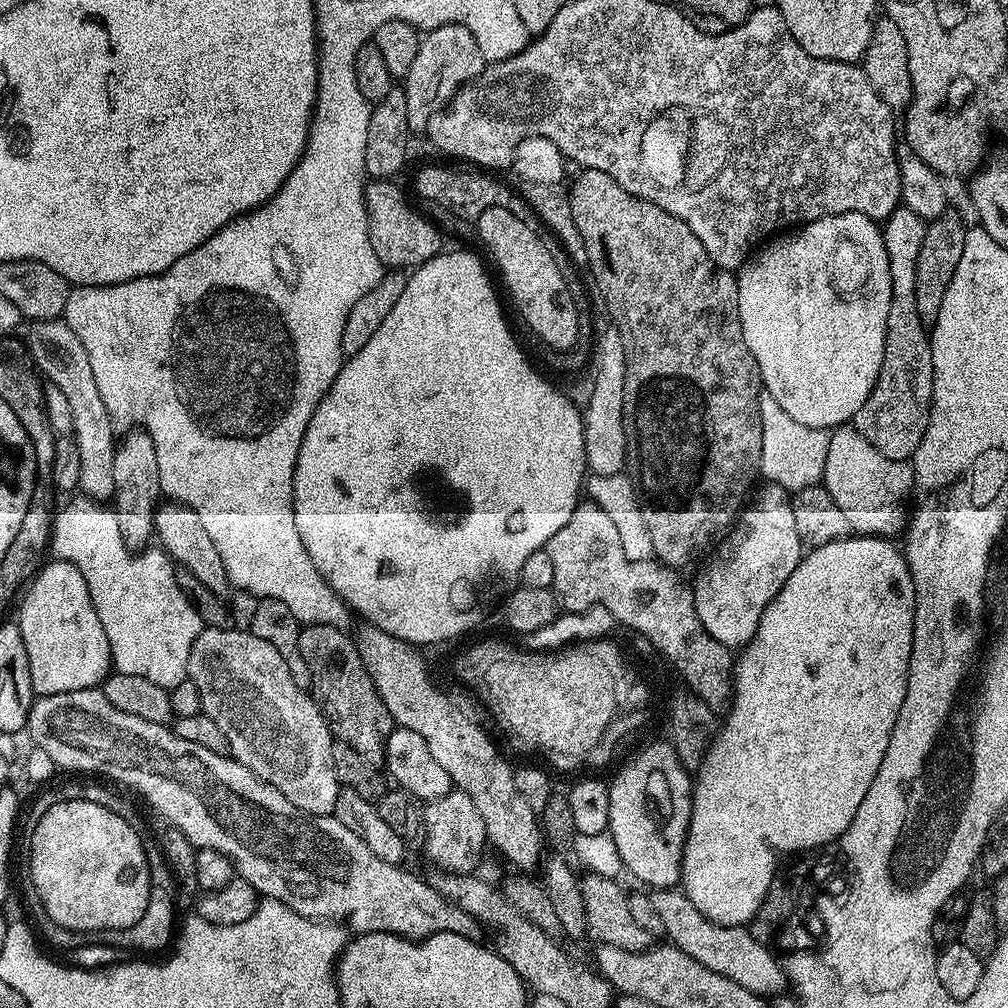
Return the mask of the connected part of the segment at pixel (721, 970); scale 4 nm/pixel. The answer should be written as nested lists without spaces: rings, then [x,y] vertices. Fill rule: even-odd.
[[[656,890],[651,893],[650,899],[658,918],[662,918],[666,936],[672,939],[669,941],[690,954],[694,962],[702,962],[706,970],[714,970],[714,974],[722,974],[738,982],[738,986],[750,990],[755,996],[772,998],[772,995],[775,997],[785,991],[785,965],[781,961],[779,964],[775,954],[771,952],[773,949],[769,945],[758,943],[747,927],[731,928],[725,924],[715,924],[680,890]]]

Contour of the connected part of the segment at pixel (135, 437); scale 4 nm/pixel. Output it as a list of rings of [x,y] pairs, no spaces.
[[[128,430],[114,454],[114,511],[122,538],[133,550],[149,547],[156,531],[156,509],[162,500],[158,478],[158,454],[154,442],[143,430]]]

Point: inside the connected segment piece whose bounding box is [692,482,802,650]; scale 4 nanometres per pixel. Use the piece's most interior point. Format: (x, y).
(762, 549)

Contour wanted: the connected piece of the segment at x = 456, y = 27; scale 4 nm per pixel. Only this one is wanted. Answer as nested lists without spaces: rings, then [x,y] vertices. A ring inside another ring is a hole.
[[[447,24],[431,29],[421,39],[418,46],[418,58],[414,58],[414,66],[410,66],[410,74],[406,77],[407,95],[413,101],[424,96],[424,76],[432,80],[437,76],[440,81],[436,84],[436,92],[443,98],[456,95],[456,89],[468,84],[471,80],[484,73],[486,61],[482,50],[478,50],[478,42],[474,42],[474,34],[461,24]]]

